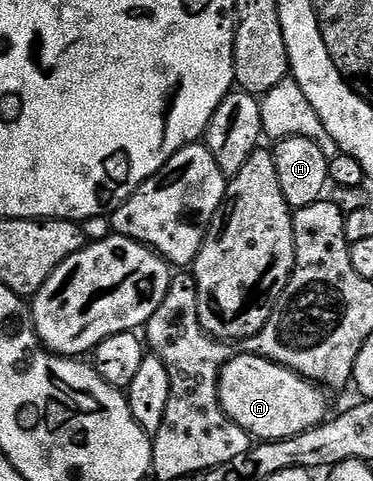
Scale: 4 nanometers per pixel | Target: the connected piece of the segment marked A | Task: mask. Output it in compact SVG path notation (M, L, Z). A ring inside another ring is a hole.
M236 353L220 368L221 409L256 441L294 437L329 418L325 388L261 355Z

